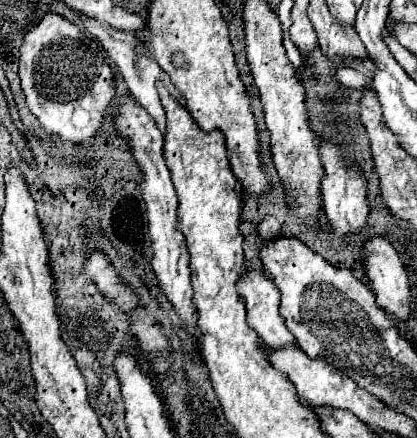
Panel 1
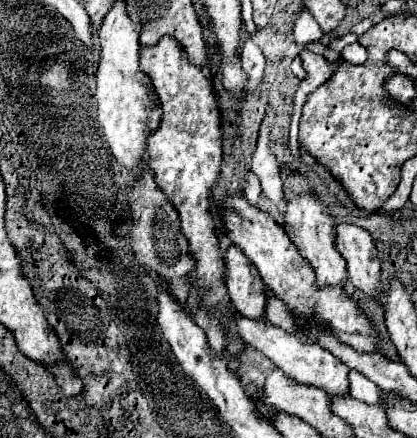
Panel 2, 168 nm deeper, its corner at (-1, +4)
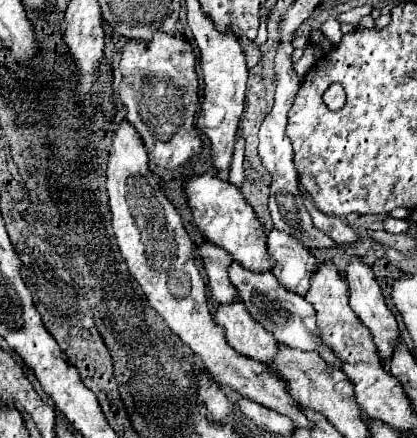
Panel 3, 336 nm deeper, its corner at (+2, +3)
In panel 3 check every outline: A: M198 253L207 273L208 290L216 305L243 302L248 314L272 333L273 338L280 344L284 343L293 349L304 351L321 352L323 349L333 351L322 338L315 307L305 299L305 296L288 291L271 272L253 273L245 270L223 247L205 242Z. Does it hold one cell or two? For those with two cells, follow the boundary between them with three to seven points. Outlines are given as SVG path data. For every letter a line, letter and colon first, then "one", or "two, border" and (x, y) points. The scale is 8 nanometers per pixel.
A: two, border (233, 260), (228, 266), (228, 279), (237, 289), (242, 301)

